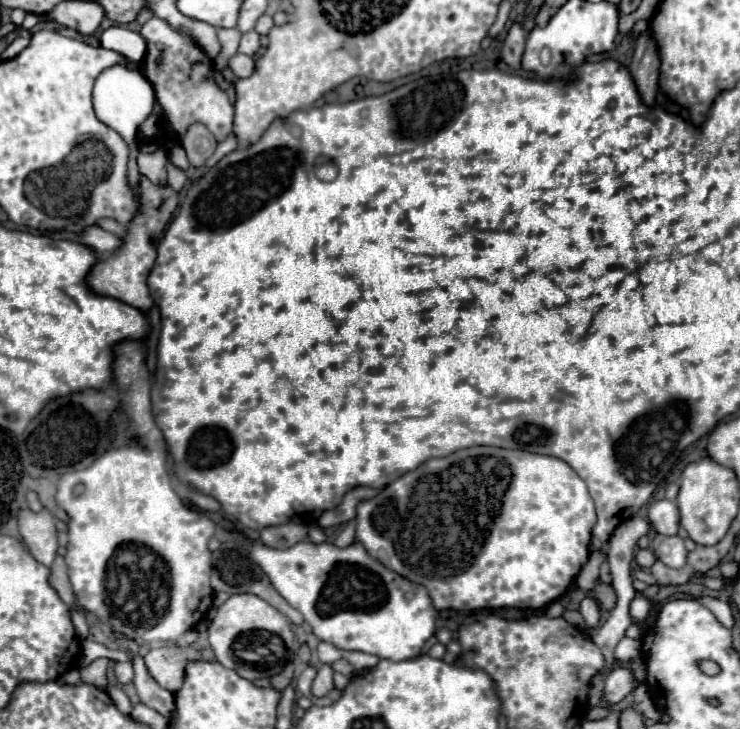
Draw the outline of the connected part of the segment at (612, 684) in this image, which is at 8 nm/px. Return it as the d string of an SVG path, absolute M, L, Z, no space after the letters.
M616 667L606 677L604 693L606 693L608 703L618 703L626 695L630 695L634 691L634 687L636 687L634 669L630 669L630 667Z

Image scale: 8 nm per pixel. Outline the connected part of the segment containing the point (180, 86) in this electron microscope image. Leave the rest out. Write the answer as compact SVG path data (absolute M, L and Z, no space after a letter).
M160 17L146 21L140 29L140 35L146 41L146 55L142 59L140 73L152 83L156 95L160 95L158 119L166 121L174 129L178 141L184 139L188 127L194 123L206 125L218 143L224 141L228 133L232 133L234 107L228 101L228 95L214 81L212 63L196 39L186 31L174 29Z

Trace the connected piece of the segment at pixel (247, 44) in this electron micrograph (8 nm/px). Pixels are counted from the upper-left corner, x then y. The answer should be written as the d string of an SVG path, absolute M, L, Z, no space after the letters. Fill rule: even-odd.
M248 31L248 33L244 33L238 51L244 53L244 55L254 55L258 49L260 49L260 35L258 35L256 31Z

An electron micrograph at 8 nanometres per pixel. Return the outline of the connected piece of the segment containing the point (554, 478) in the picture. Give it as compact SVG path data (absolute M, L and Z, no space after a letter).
M468 447L442 459L428 459L418 469L402 475L400 479L384 487L376 497L360 501L356 515L356 539L364 545L370 557L380 561L394 573L426 587L436 609L482 609L482 607L542 609L548 603L556 601L568 589L570 581L578 575L580 567L588 561L588 543L594 521L596 521L594 501L586 489L586 483L574 473L574 469L570 469L570 465L566 465L566 461L528 451L512 451L498 447Z

